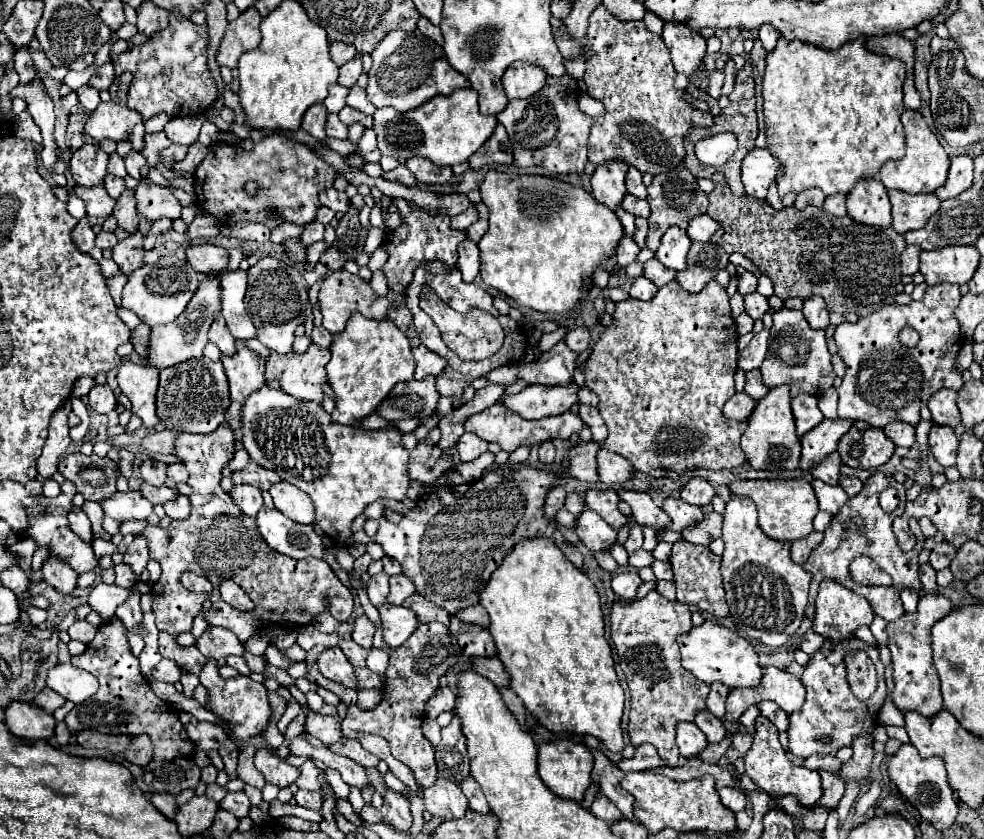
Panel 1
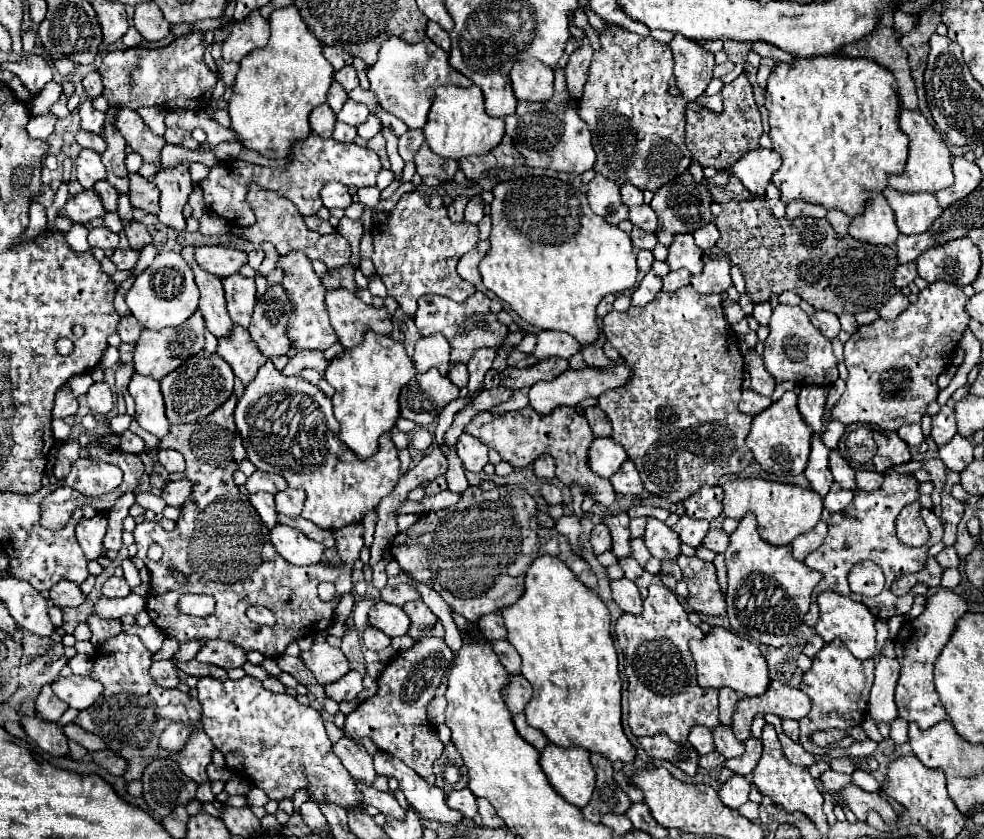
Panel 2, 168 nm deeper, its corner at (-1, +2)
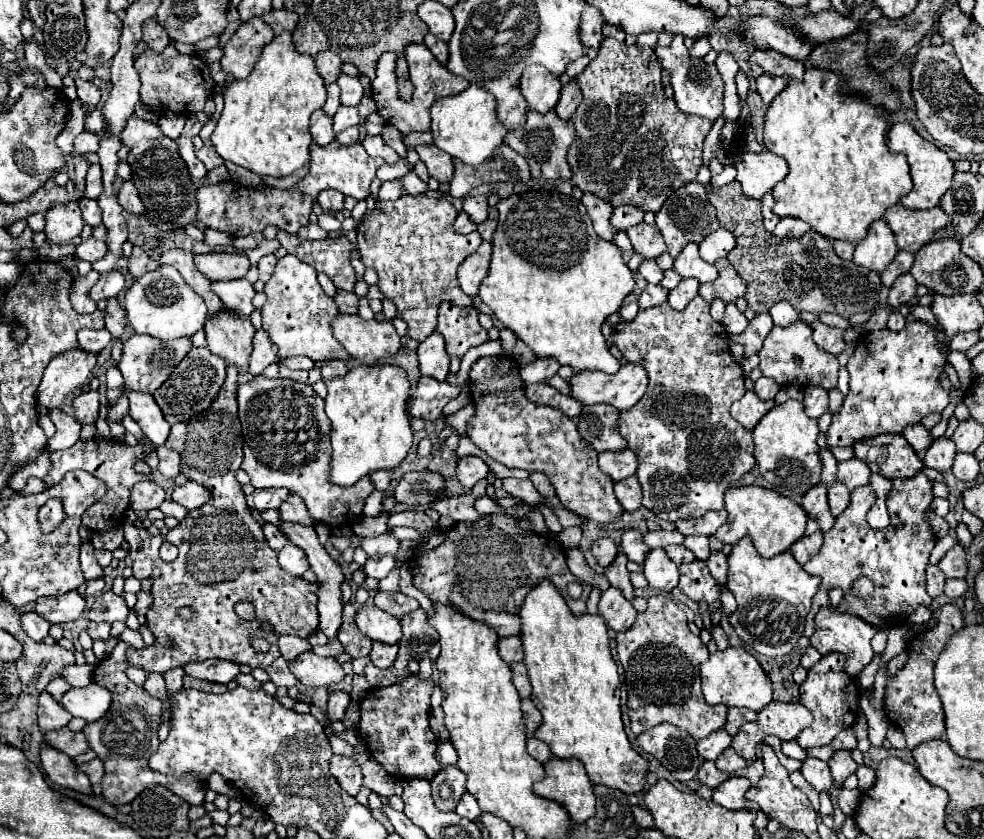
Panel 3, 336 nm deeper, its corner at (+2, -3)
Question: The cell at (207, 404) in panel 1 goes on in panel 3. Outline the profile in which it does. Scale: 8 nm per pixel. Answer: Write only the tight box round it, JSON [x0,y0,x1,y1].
[154,346,226,424]

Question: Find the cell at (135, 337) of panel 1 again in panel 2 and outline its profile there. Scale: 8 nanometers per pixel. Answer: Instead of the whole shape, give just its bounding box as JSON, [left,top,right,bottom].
[117,317,143,345]

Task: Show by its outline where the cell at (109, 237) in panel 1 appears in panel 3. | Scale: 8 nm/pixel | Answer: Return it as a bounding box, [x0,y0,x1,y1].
[74,238,106,262]

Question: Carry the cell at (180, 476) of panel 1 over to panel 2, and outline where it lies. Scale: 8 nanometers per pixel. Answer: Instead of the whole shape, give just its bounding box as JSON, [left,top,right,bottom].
[159,451,185,473]

